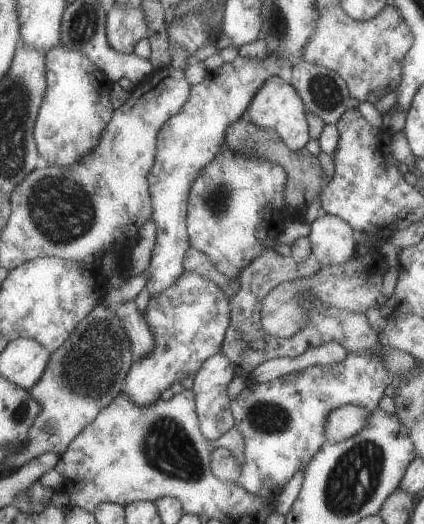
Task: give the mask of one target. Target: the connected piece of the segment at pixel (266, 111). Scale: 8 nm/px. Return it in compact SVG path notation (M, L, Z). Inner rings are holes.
M277 75L269 77L257 90L256 96L252 98L249 104L248 115L250 121L258 127L264 129L273 129L281 137L283 143L288 149L298 151L309 140L308 124L306 121L306 108L295 92L295 89L285 83Z

